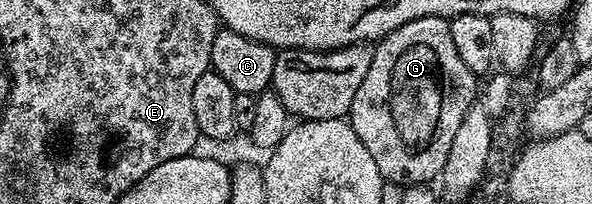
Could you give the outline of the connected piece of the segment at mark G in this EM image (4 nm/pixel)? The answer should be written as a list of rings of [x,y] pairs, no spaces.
[[[423,17],[414,19],[410,23],[402,23],[402,27],[398,27],[393,33],[387,33],[385,37],[375,42],[370,59],[370,71],[366,71],[366,79],[362,79],[354,95],[350,124],[352,130],[358,135],[358,139],[362,139],[362,147],[366,147],[366,151],[370,151],[370,156],[374,158],[374,163],[378,163],[378,171],[384,177],[385,182],[403,187],[432,183],[439,178],[446,163],[446,155],[450,155],[450,143],[454,143],[454,135],[466,111],[477,100],[476,81],[478,81],[477,74],[472,73],[470,67],[466,67],[466,63],[462,63],[462,55],[458,55],[458,47],[454,47],[454,39],[450,39],[448,21],[443,17]]]

